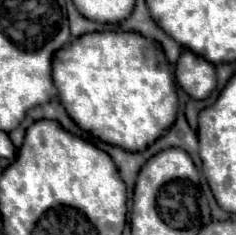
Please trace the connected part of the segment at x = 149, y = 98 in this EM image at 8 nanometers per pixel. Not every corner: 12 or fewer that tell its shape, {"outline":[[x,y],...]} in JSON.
{"outline":[[87,33],[53,57],[67,115],[145,151],[175,123],[157,41]]}

